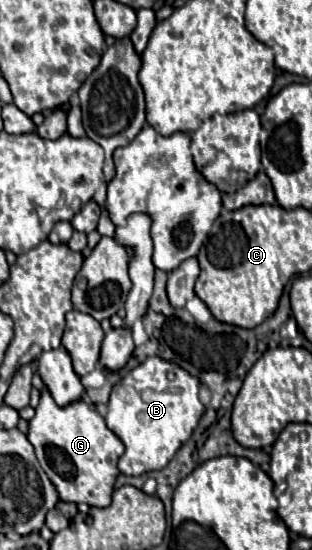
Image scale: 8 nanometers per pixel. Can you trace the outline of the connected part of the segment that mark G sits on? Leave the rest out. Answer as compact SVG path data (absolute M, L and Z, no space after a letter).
M47 388L41 390L35 416L29 420L27 440L35 448L35 456L55 484L59 498L75 504L89 504L105 508L111 504L113 484L119 474L117 460L123 454L123 442L107 428L103 416L83 400L75 400L67 406L57 406Z

